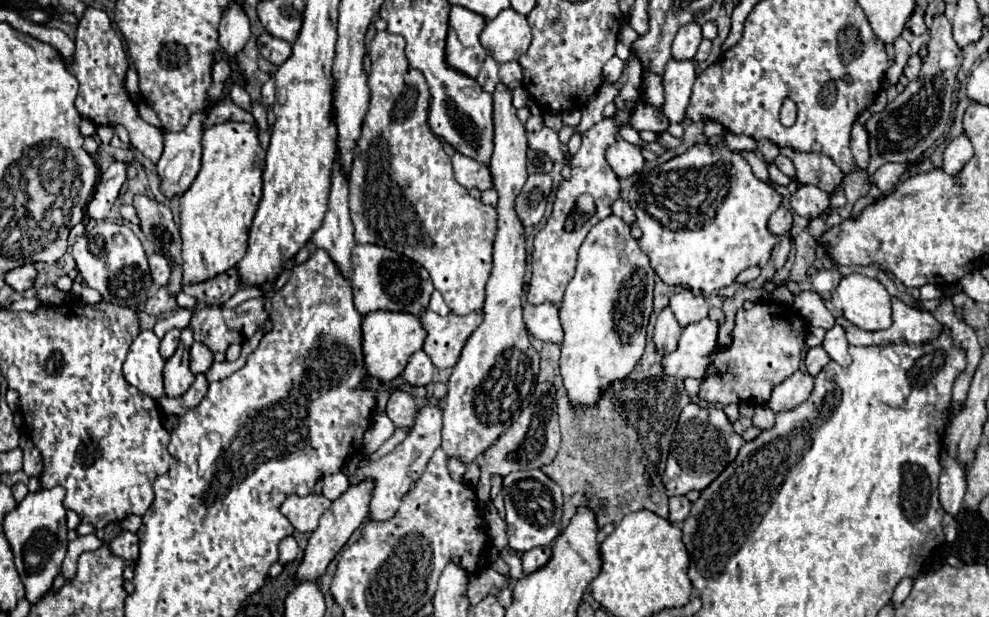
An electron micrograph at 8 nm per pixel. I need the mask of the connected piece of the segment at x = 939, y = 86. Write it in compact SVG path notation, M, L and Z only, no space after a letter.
M943 14L933 18L929 36L929 54L923 62L919 78L909 82L909 86L893 102L889 102L881 114L873 114L865 124L871 138L871 162L867 168L869 176L887 162L917 160L927 148L947 134L953 114L953 82L961 66L961 50L951 36L951 22Z

